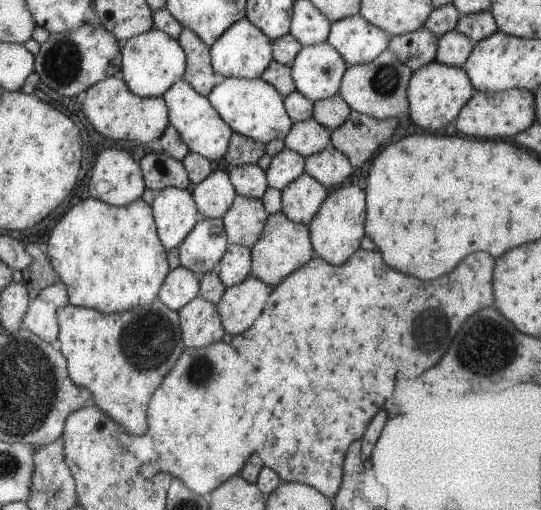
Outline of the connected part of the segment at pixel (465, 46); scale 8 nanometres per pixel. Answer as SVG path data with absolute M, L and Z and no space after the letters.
M457 30L449 31L438 39L436 60L449 66L462 67L472 54L476 42Z

